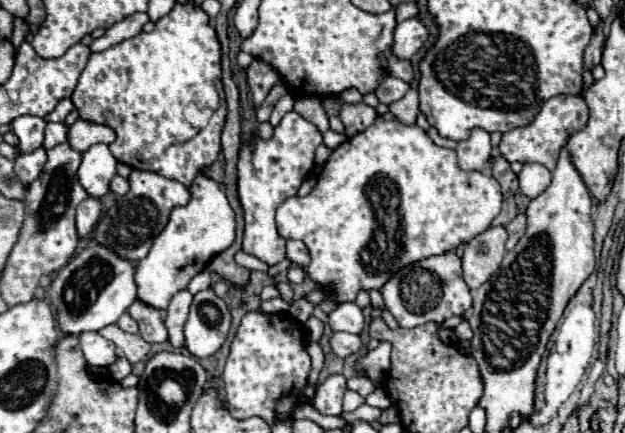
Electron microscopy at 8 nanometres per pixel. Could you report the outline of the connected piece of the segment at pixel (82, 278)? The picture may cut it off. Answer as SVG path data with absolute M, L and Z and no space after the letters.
M92 241L78 255L74 255L64 269L60 269L58 277L48 289L48 297L56 307L60 329L70 335L80 335L84 331L98 331L116 323L118 317L136 299L136 291L138 287L134 281L134 263L122 259L102 243Z

